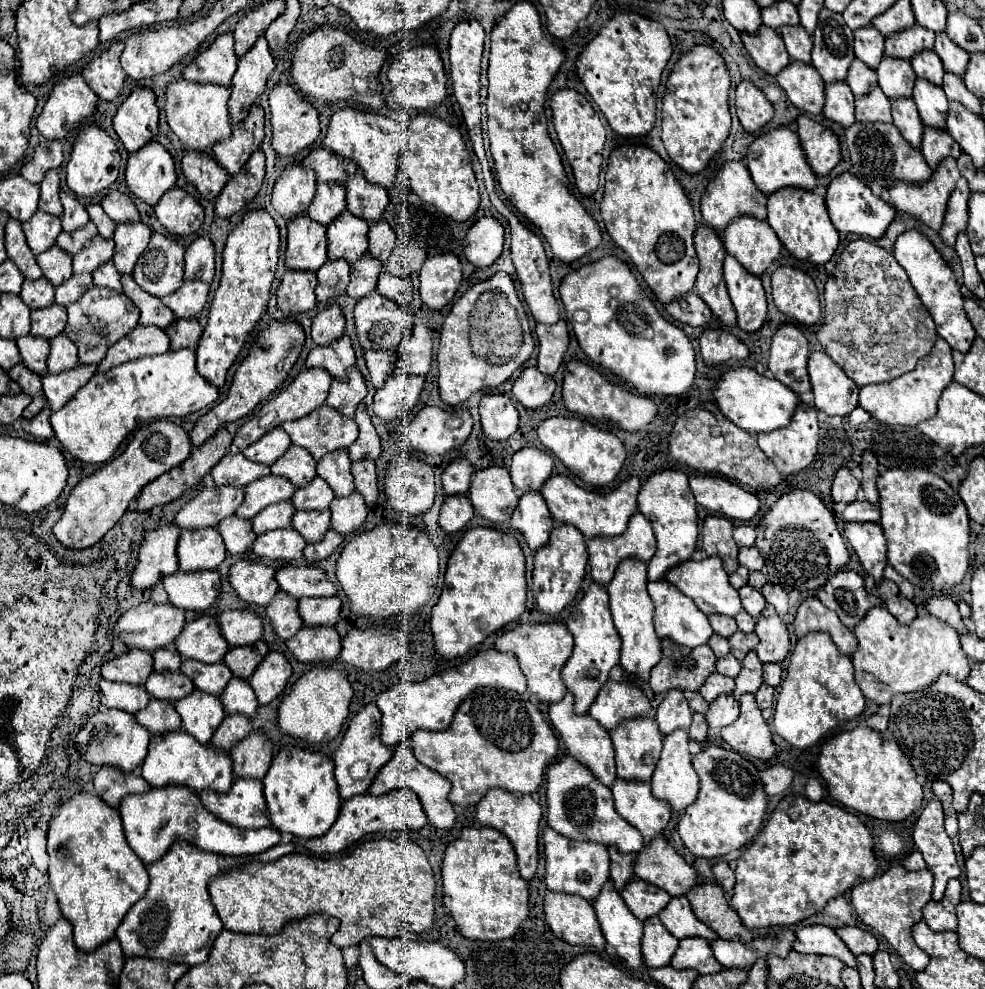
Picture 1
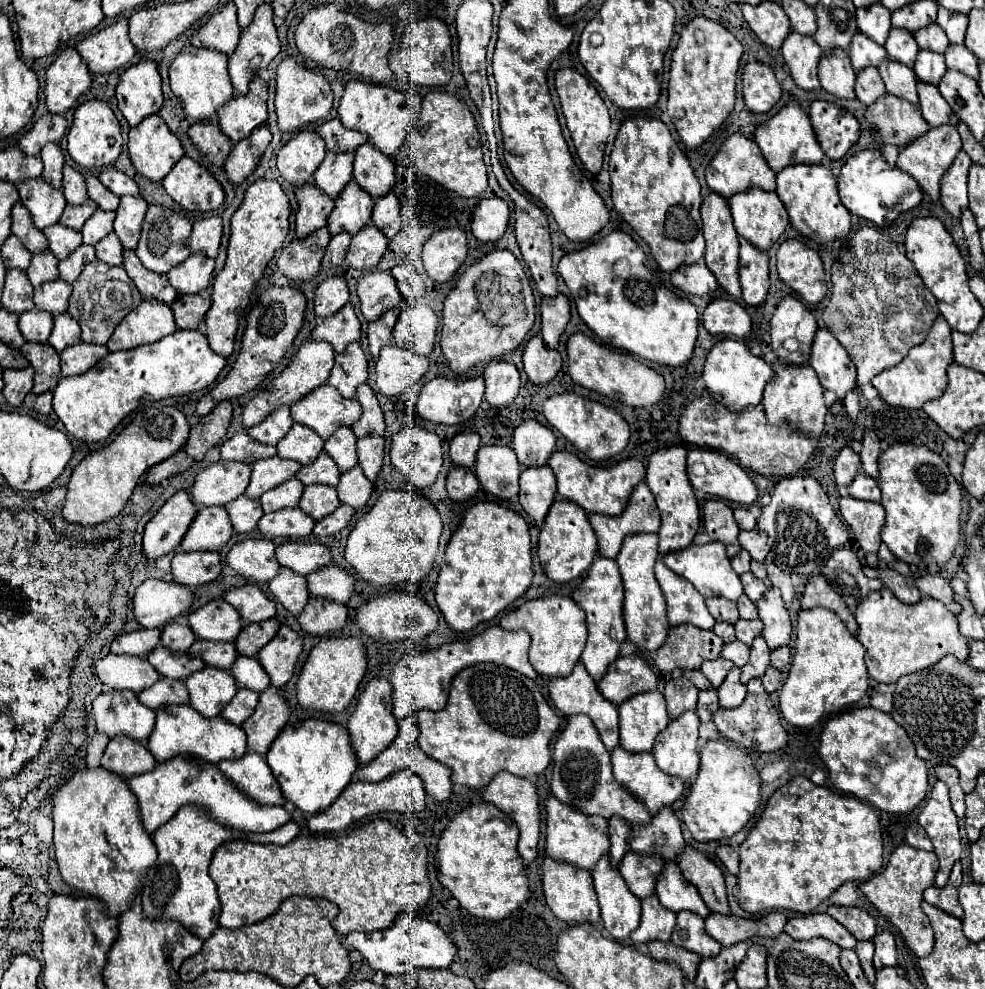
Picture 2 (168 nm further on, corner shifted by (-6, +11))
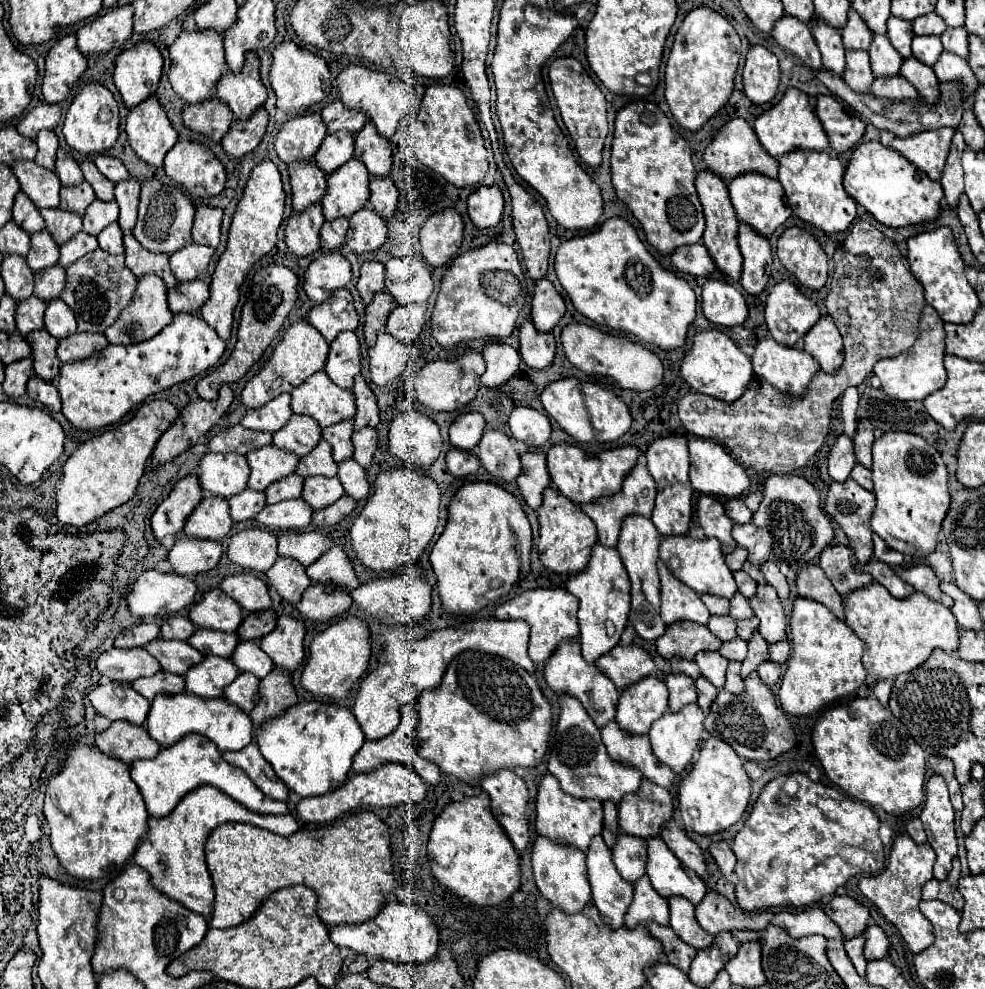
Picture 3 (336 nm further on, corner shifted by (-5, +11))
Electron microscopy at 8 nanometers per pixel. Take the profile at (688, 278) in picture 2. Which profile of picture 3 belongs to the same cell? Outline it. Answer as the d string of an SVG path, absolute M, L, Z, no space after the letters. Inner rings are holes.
M701 243L677 249L677 253L671 255L671 263L679 273L695 277L709 277L715 271L713 259L709 257L709 251Z

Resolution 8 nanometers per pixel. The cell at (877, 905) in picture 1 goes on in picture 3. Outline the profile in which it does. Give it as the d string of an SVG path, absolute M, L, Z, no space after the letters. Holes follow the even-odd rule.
M899 835L893 843L889 865L885 867L885 871L881 875L865 877L859 881L861 893L867 899L871 899L879 907L879 911L885 915L885 919L891 921L899 929L909 951L915 955L925 951L927 947L931 947L931 943L935 941L933 925L919 911L921 887L923 887L923 883L933 879L933 863L935 863L935 851L931 849L929 843L917 845L917 843L913 843L913 839L909 835Z

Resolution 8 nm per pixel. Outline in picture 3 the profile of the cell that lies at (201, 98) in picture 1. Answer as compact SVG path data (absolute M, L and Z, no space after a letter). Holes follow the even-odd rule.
M183 31L175 43L169 47L171 55L171 71L169 71L169 83L175 89L175 93L185 103L201 103L209 101L213 97L213 89L217 81L221 79L227 63L225 63L225 49L223 49L223 37L213 31L197 31L187 33Z

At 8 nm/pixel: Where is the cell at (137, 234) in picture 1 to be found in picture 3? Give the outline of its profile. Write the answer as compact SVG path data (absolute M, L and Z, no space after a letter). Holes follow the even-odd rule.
M127 179L115 185L115 201L119 203L119 209L121 209L117 223L121 225L123 231L133 231L133 225L137 221L139 189L141 189L141 183L135 179Z

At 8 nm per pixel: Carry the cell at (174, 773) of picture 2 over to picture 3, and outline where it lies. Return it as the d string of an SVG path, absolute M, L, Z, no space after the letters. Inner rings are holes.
M201 735L183 737L173 747L161 749L155 759L135 761L131 765L131 779L137 783L149 815L155 819L167 817L191 789L197 789L201 785L217 787L219 791L223 791L225 795L229 795L231 799L235 799L237 803L259 815L285 815L289 811L283 801L273 801L271 797L263 795L241 769L229 765L221 757L217 747L207 737Z

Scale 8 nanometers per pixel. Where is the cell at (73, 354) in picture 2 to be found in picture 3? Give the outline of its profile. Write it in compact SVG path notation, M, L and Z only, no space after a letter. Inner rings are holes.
M75 333L71 337L65 337L59 341L57 357L61 363L73 363L73 361L85 361L93 353L99 353L105 349L109 341L103 333Z

